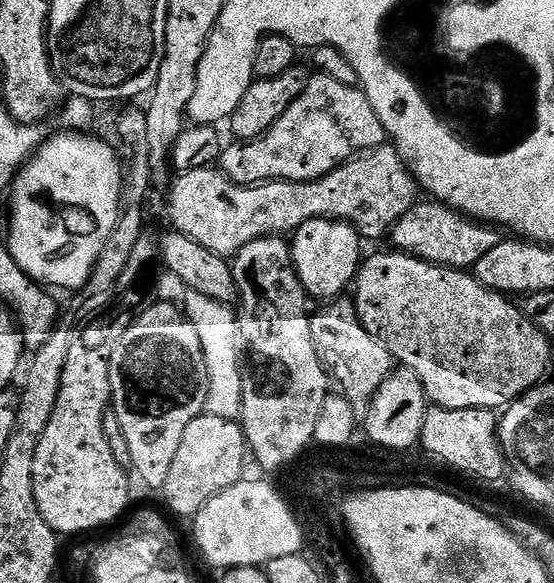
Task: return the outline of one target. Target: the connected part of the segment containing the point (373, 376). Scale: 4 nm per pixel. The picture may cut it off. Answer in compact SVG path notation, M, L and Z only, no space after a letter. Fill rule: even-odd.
M341 296L329 301L320 311L312 314L310 336L314 336L314 352L324 365L331 385L350 404L357 408L366 408L372 403L374 392L382 380L390 376L394 369L394 359L390 348L382 344L364 325L356 311L356 303L351 297Z

